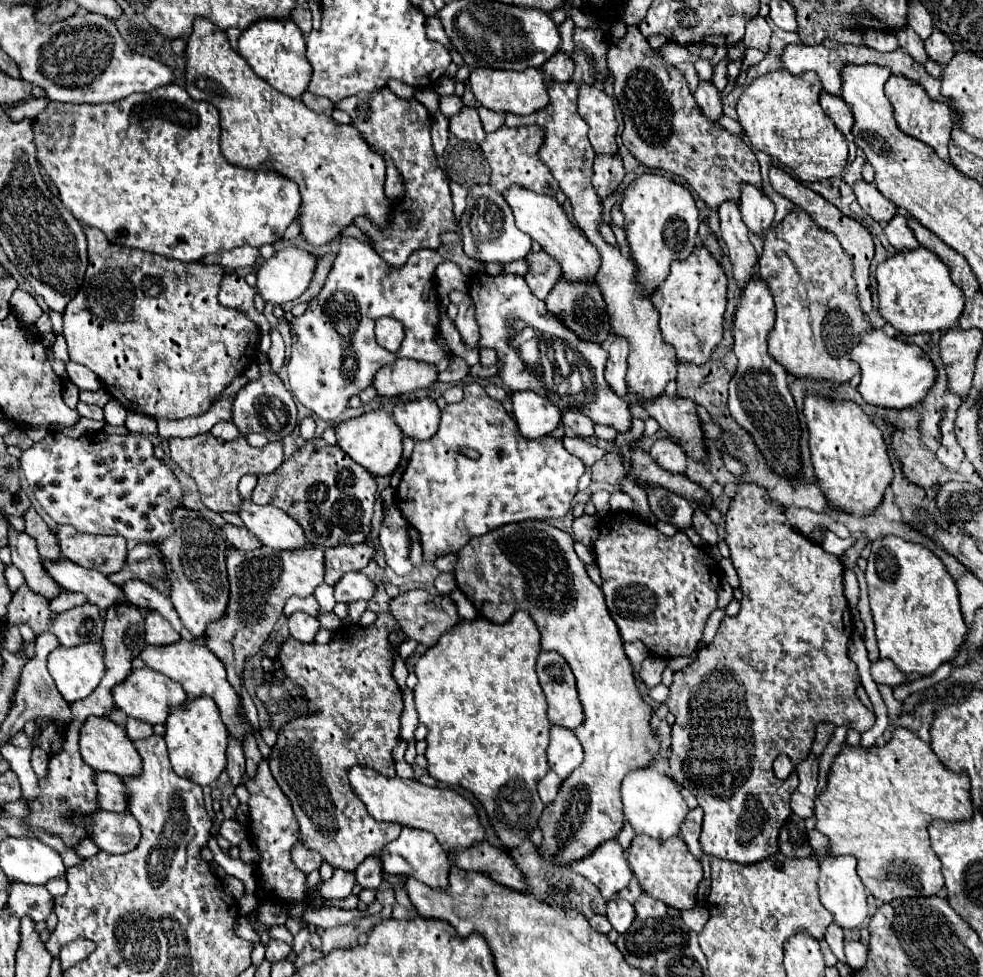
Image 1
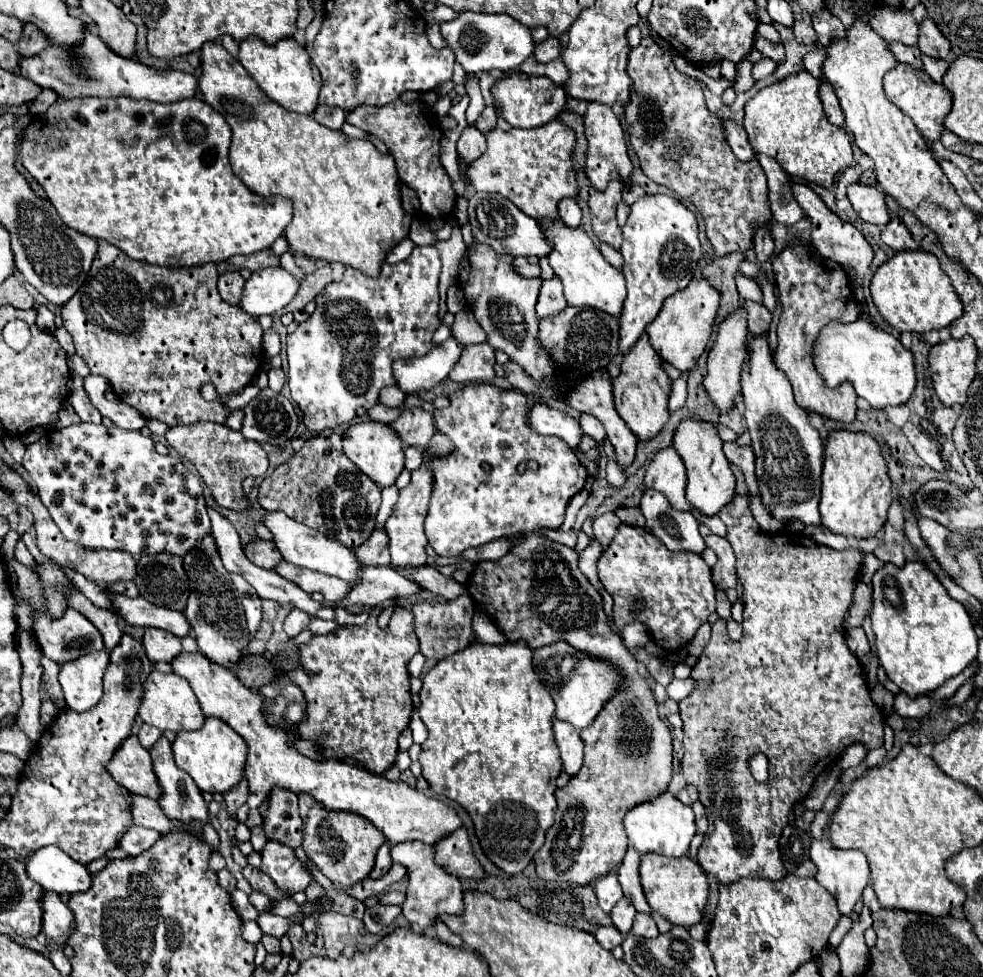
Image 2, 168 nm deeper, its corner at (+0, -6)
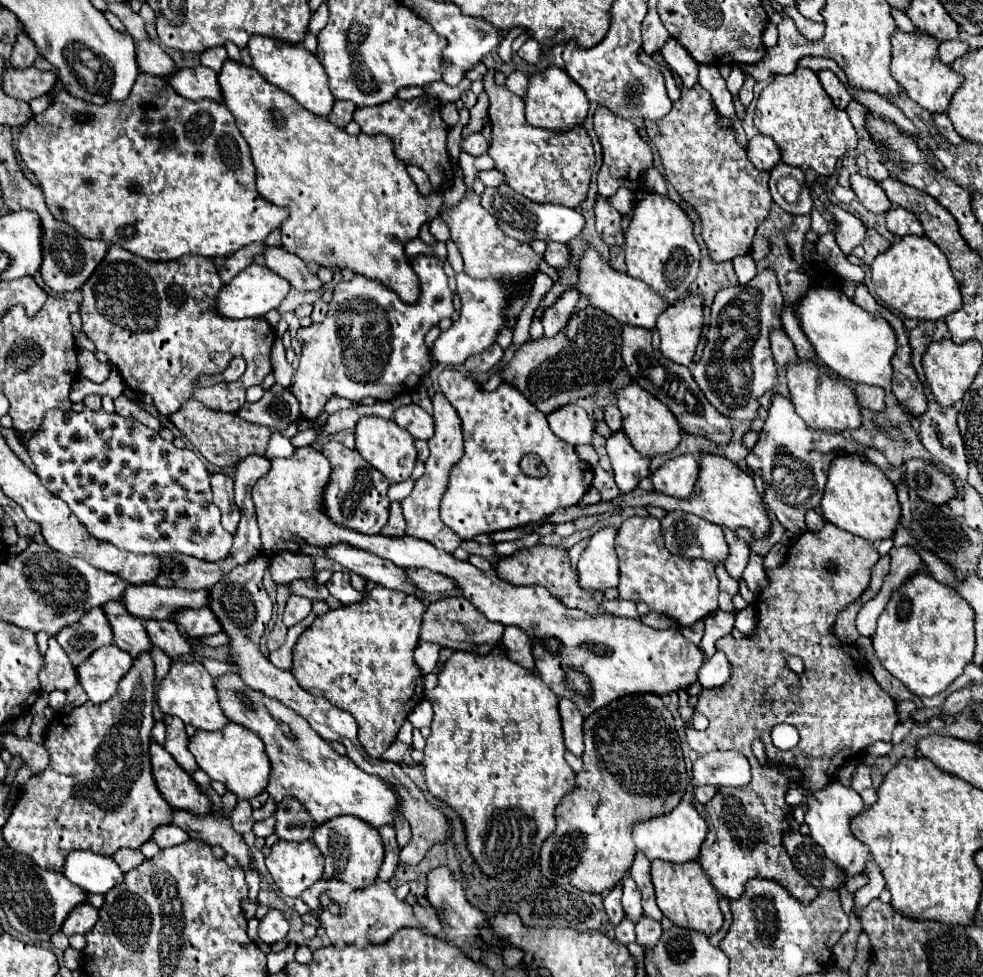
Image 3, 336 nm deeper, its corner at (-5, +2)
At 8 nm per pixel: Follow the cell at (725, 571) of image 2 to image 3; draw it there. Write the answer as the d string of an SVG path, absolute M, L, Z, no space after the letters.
M722 529L724 535L726 535L726 541L730 545L730 557L726 561L726 571L734 577L734 579L740 579L742 577L742 571L746 569L748 565L748 559L750 559L750 547L744 539L736 537L736 533L732 533L730 529Z

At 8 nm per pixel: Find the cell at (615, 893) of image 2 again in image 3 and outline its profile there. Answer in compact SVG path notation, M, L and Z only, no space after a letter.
M614 887L612 891L608 891L608 895L604 895L604 909L606 909L606 915L610 919L610 923L616 927L622 919L624 919L624 909L622 909L622 903L620 903L620 897L622 897L622 887Z

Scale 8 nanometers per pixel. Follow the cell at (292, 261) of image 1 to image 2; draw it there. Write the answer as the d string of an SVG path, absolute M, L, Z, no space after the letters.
M265 267L255 271L245 283L241 309L253 317L273 315L283 309L299 291L299 279L283 267Z

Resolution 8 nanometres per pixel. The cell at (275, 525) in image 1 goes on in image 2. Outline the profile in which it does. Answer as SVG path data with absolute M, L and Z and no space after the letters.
M273 511L273 513L267 513L263 517L263 523L265 527L271 531L273 535L273 543L275 547L279 549L281 557L287 561L287 563L293 563L297 567L307 567L307 569L315 569L319 573L325 573L325 575L333 575L333 577L339 577L347 583L355 583L359 581L359 571L361 571L361 565L359 561L355 561L355 555L351 549L339 545L339 541L335 539L329 539L329 537L323 537L321 533L315 533L313 529L307 529L305 525L293 521L291 517L287 517L283 511Z

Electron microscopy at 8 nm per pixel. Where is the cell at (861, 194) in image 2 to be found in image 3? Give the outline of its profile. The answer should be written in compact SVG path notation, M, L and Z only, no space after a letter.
M854 173L854 175L850 177L850 185L852 185L852 189L856 191L860 203L862 203L868 211L872 211L872 213L886 213L886 211L888 211L890 201L888 201L884 189L880 189L880 185L878 185L874 179L864 177L864 175L860 175L860 173Z

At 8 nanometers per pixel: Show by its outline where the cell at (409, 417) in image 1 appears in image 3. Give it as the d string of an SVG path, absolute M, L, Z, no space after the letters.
M406 405L394 411L394 421L414 439L430 439L434 435L434 419L420 405Z

